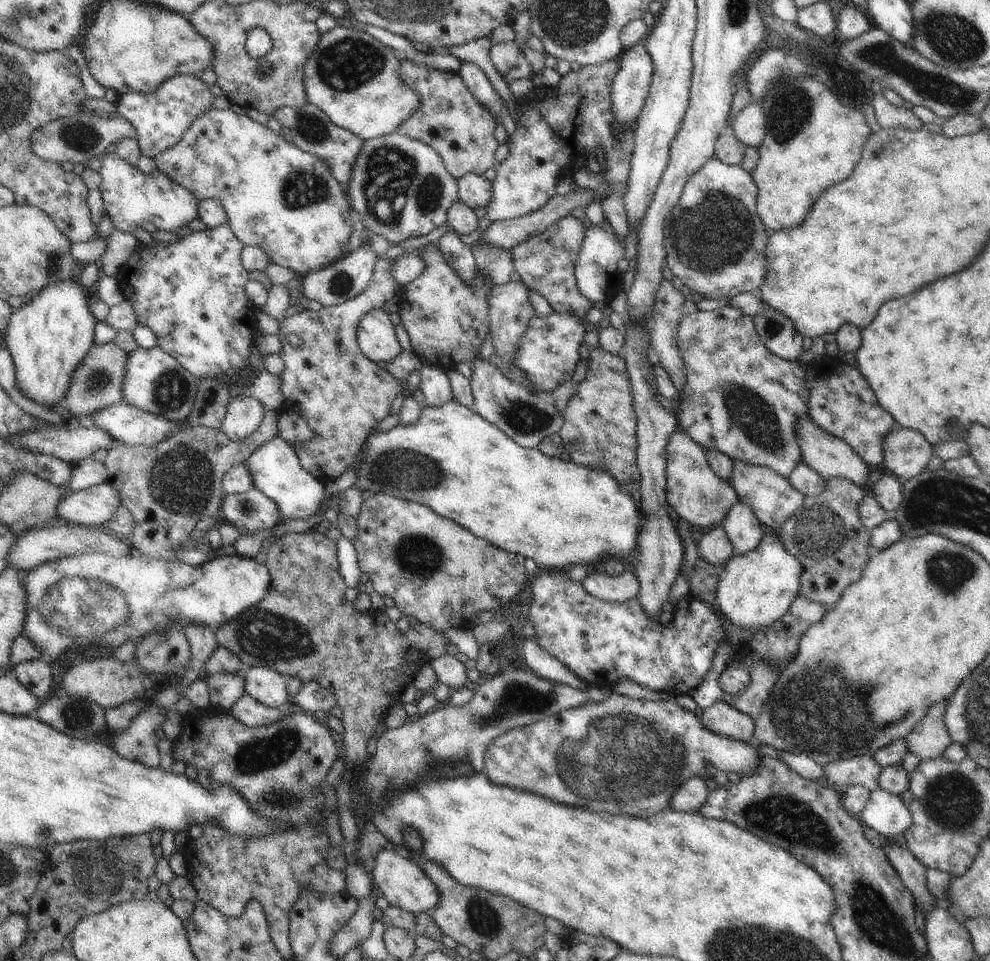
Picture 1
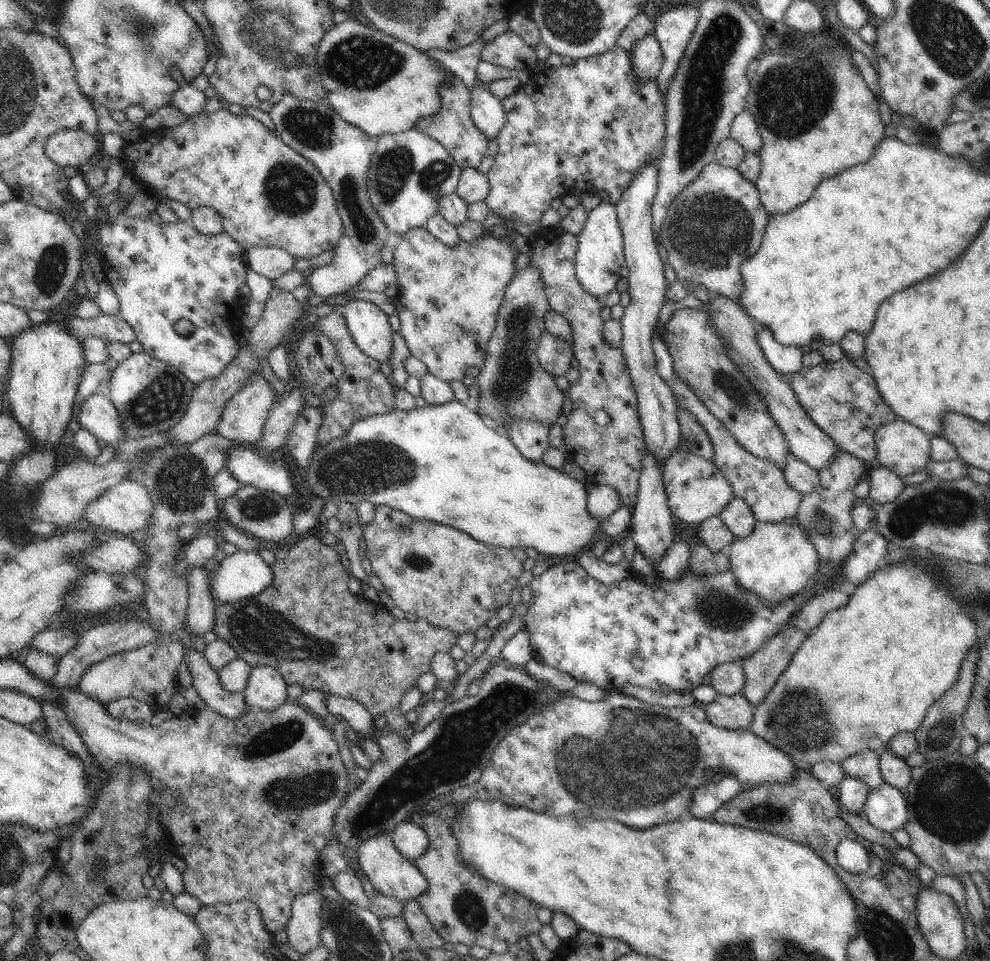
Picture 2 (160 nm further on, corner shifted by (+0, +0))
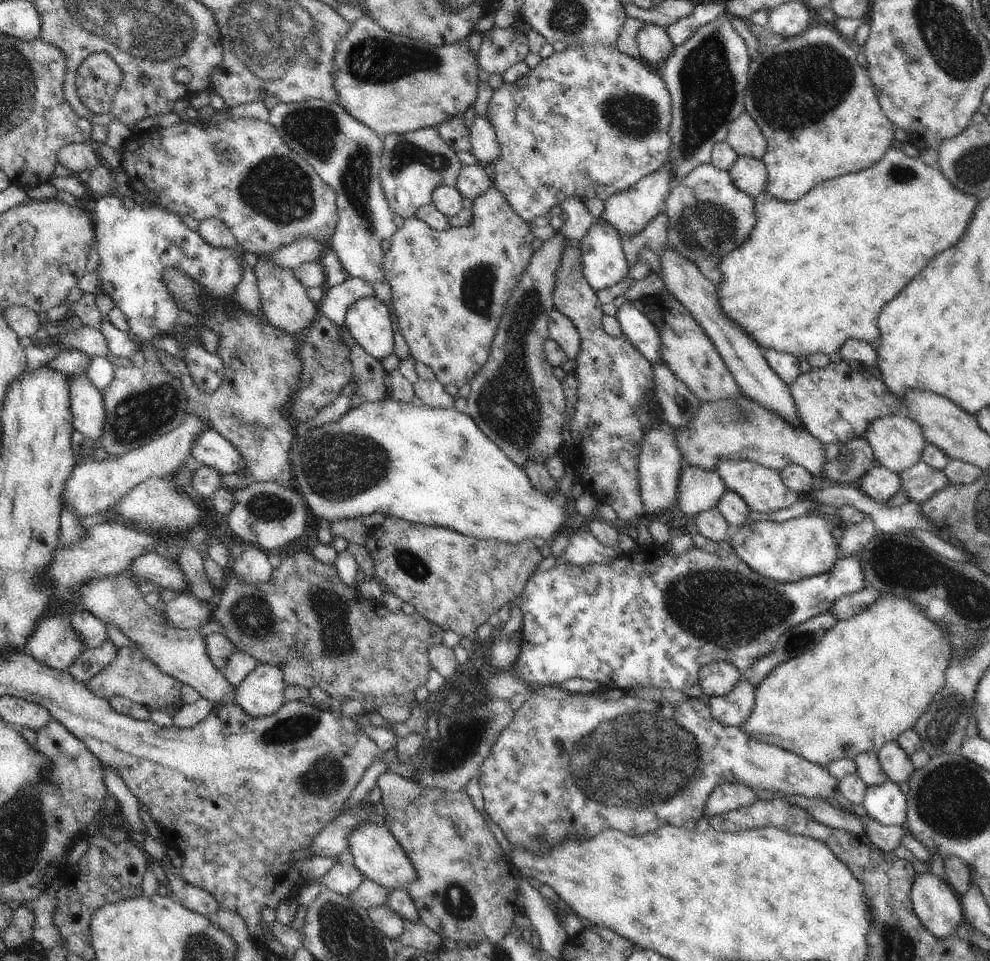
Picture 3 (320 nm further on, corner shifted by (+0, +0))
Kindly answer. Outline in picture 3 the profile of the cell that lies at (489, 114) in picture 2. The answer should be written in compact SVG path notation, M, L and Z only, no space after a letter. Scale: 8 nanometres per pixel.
M484 115L475 116L471 130L469 152L482 166L495 164L500 156L500 145L495 135L494 127Z

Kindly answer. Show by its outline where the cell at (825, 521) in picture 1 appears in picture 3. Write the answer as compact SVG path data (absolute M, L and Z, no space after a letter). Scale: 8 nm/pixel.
M852 437L849 441L827 446L823 474L816 483L854 484L875 465L875 456L865 437Z

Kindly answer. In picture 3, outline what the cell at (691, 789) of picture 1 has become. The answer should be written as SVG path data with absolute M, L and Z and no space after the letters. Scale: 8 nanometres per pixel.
M738 783L718 785L705 804L706 820L714 815L726 814L742 807L752 806L759 798L753 788Z

